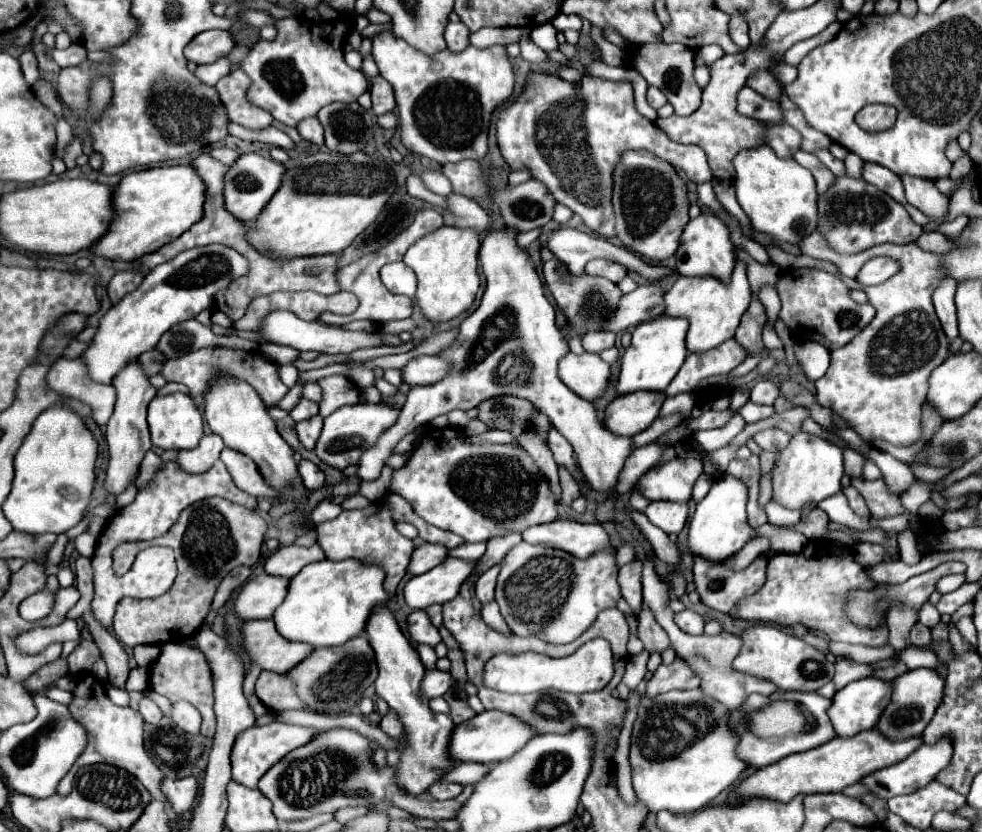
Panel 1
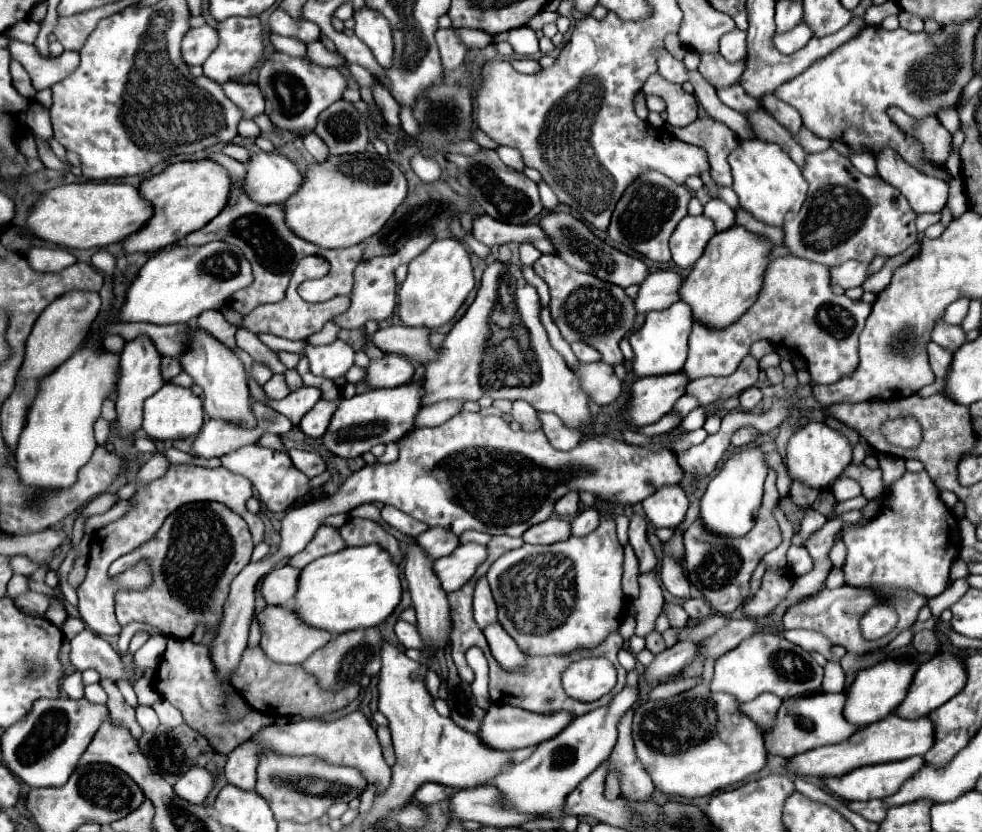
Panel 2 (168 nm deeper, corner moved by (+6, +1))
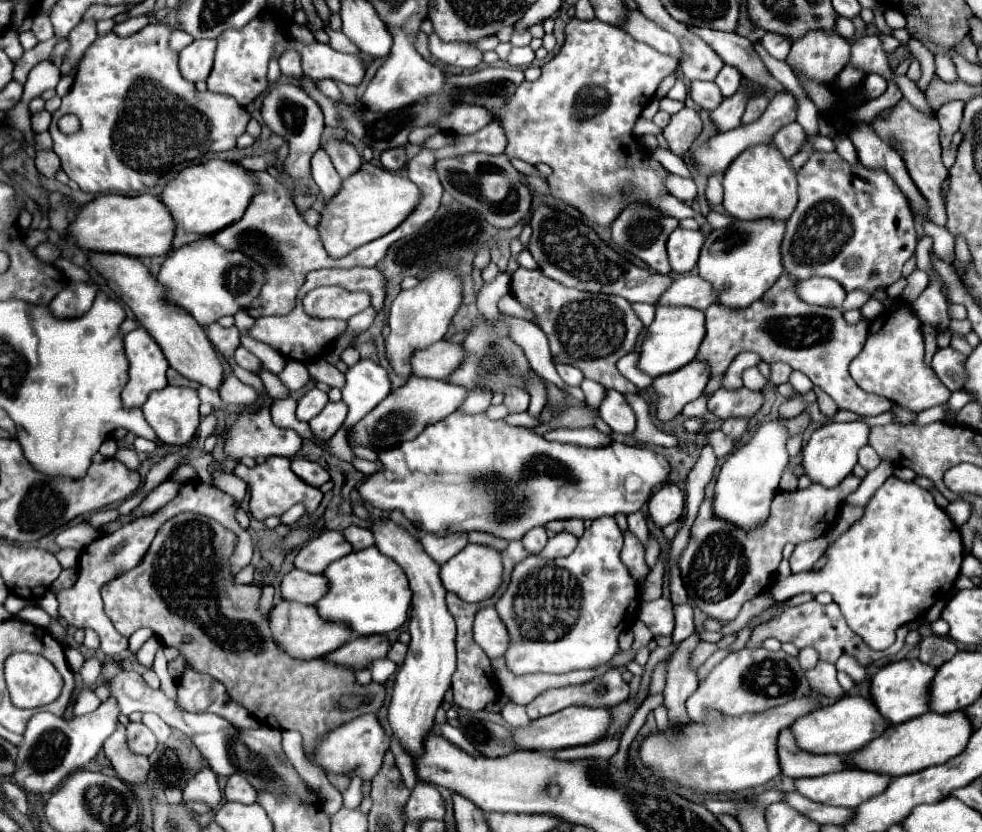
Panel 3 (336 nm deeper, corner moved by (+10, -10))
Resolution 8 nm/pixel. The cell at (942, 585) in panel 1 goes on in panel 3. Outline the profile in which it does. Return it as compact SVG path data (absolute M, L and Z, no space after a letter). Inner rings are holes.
M889 477L879 487L879 491L869 499L863 517L857 523L853 523L845 535L829 543L829 549L825 549L825 557L827 563L821 571L815 573L805 571L805 573L789 575L785 579L777 579L775 585L771 587L773 599L787 601L797 593L805 593L805 591L813 595L827 591L833 595L833 601L843 609L849 627L855 633L859 633L871 649L883 651L893 645L897 627L921 619L935 605L935 601L949 595L961 571L963 541L957 525L949 519L945 509L937 507L933 495L927 489L921 489L919 485L901 481L897 477Z

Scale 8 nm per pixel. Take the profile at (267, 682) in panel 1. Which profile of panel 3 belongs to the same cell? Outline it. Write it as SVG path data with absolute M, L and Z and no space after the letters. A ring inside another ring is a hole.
M181 513L169 519L155 535L147 555L141 565L119 575L103 587L103 601L109 619L115 629L131 637L141 627L149 627L165 645L181 645L183 637L191 637L189 643L181 645L181 653L187 659L187 665L197 673L207 673L213 679L221 681L227 687L227 693L233 701L243 705L257 721L273 729L295 729L303 737L303 751L307 759L313 759L317 743L339 725L355 719L359 713L377 713L385 701L385 687L371 681L369 685L359 685L355 681L355 671L349 667L333 667L325 663L323 657L299 661L289 657L273 639L269 631L269 617L259 611L261 587L259 585L237 585L229 573L229 557L233 553L237 539L231 531L225 531L217 521L211 521L203 515ZM345 693L351 695L371 695L373 701L359 711L341 711L337 699Z

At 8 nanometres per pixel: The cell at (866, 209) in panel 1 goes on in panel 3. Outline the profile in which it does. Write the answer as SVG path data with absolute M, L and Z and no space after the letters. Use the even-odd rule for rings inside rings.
M813 151L813 155L797 173L797 181L799 203L793 215L787 219L787 233L781 243L783 267L793 277L793 281L829 277L841 283L847 293L859 289L867 295L893 285L901 277L901 267L905 261L913 257L917 237L909 201L891 175L885 169L869 169L861 163L847 163L837 151Z

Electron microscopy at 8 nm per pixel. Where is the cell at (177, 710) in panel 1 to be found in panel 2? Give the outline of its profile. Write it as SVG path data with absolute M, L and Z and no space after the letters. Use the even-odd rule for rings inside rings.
M159 698L159 700L153 704L153 710L157 712L159 722L165 724L165 726L169 726L169 728L175 728L175 726L181 726L181 724L183 724L181 712L179 712L173 704L169 704L167 700L163 700L163 698Z

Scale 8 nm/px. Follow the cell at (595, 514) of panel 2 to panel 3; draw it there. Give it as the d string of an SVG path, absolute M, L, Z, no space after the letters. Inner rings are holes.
M557 533L557 535L553 535L553 537L547 541L547 545L545 545L545 549L539 553L539 557L543 557L543 559L567 557L567 555L575 549L575 545L577 545L577 537L573 537L573 535L569 535L569 533Z

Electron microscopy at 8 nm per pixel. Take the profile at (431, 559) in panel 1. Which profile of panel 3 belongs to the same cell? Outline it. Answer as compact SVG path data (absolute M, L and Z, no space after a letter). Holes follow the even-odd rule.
M425 533L421 537L421 543L423 543L425 551L439 565L443 565L449 557L457 555L469 541L467 541L467 533L453 533L453 535L445 535L445 537L439 537L435 533Z

